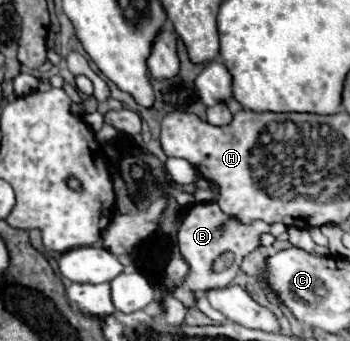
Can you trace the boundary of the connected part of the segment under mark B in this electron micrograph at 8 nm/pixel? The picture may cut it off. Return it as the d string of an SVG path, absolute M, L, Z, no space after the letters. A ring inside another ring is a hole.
M196 203L188 211L184 211L184 219L178 231L178 245L180 245L182 257L186 259L190 267L190 273L186 277L186 287L192 291L204 291L210 287L226 287L236 277L244 255L248 255L260 245L258 237L266 233L268 229L270 225L264 221L254 221L248 225L244 225L242 221L236 221L234 217L224 215L216 203ZM226 251L234 253L234 263L224 271L214 271L212 265L216 257Z

